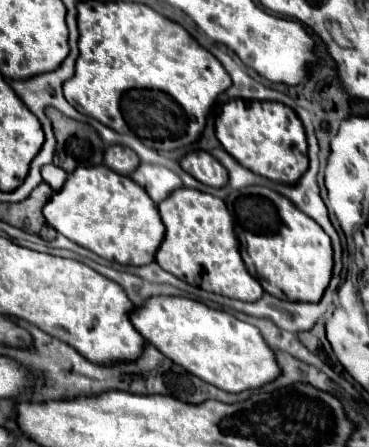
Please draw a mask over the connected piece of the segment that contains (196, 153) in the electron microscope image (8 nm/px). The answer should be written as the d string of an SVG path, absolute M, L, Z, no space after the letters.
M192 150L180 160L180 166L206 186L224 188L228 184L228 170L206 150Z

